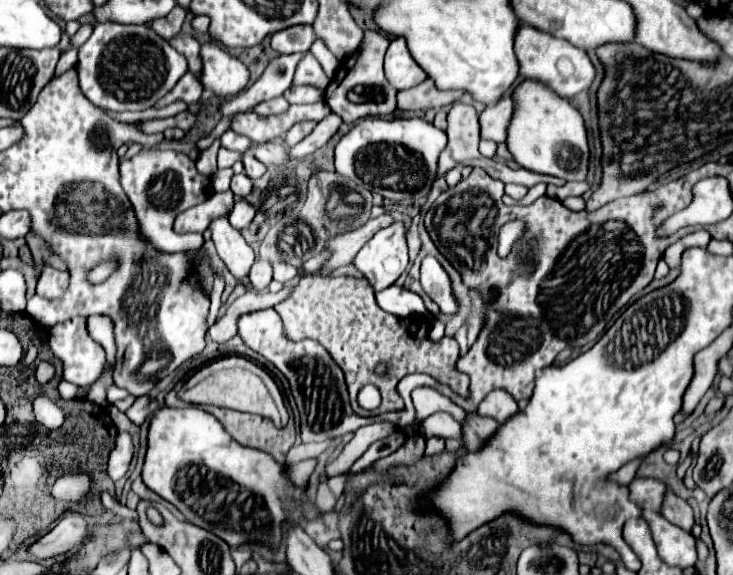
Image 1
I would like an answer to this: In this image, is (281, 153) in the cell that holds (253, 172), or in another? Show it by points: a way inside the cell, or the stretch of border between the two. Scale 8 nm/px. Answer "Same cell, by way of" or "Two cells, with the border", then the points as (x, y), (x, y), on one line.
Two cells, with the border (249, 150), (252, 151), (253, 156), (255, 156), (255, 158), (257, 158), (259, 162), (262, 162), (264, 165), (267, 166)

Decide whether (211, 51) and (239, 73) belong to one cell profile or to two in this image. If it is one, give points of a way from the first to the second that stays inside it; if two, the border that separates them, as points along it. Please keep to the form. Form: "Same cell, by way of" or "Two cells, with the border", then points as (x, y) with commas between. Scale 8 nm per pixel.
Same cell, by way of (221, 68), (233, 76)

